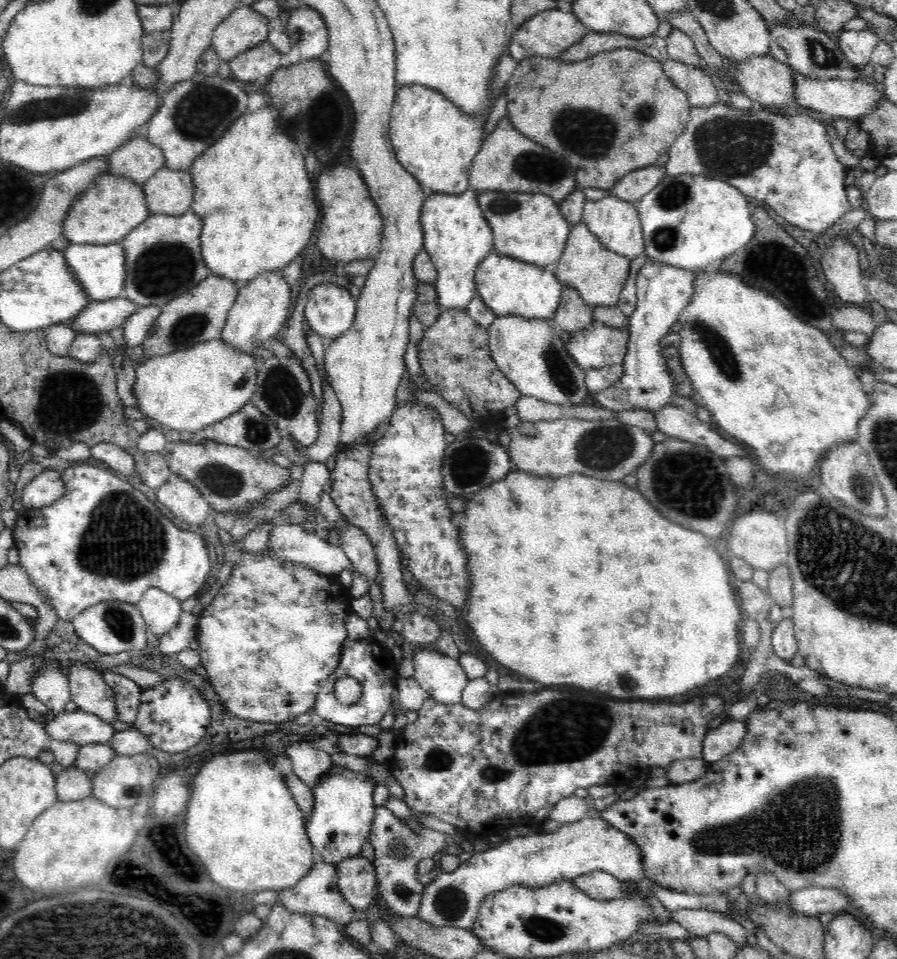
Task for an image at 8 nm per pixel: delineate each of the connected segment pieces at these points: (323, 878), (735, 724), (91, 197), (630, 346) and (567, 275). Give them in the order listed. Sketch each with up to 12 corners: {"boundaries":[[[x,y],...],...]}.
{"boundaries":[[[317,861],[278,902],[346,926],[363,914],[338,891],[336,864]],[[726,720],[708,730],[702,758],[718,762],[746,736],[746,721]],[[107,168],[70,206],[70,245],[115,244],[150,214]],[[648,259],[636,274],[622,378],[604,408],[657,411],[675,383],[660,339],[696,274]],[[581,221],[553,271],[593,308],[616,306],[628,257]]]}

